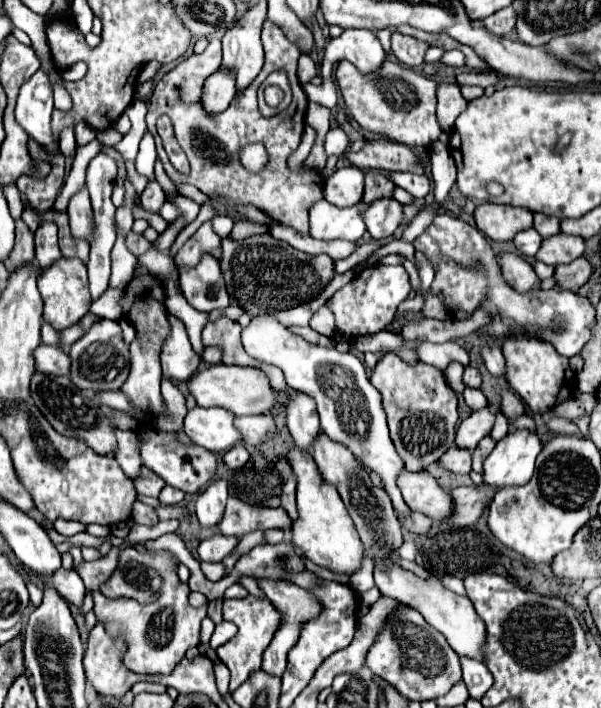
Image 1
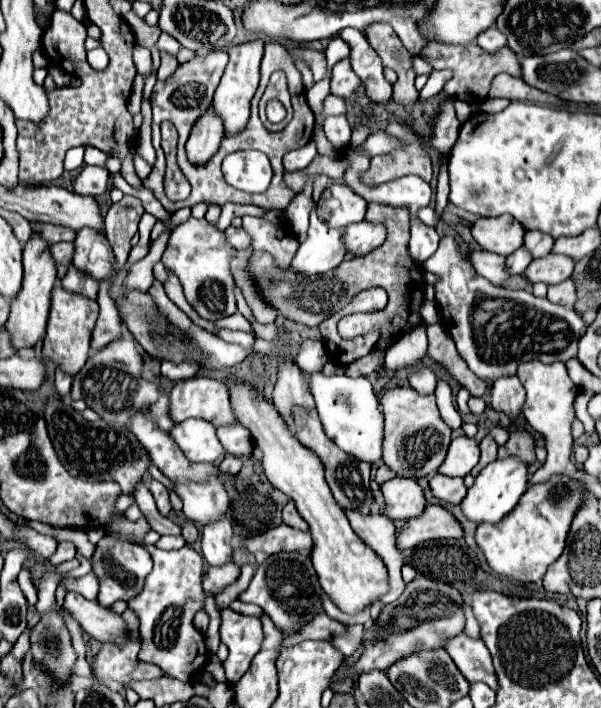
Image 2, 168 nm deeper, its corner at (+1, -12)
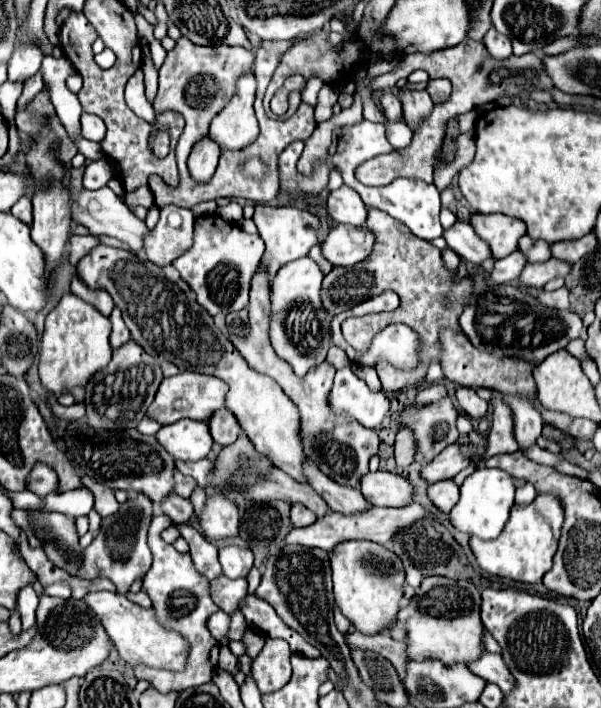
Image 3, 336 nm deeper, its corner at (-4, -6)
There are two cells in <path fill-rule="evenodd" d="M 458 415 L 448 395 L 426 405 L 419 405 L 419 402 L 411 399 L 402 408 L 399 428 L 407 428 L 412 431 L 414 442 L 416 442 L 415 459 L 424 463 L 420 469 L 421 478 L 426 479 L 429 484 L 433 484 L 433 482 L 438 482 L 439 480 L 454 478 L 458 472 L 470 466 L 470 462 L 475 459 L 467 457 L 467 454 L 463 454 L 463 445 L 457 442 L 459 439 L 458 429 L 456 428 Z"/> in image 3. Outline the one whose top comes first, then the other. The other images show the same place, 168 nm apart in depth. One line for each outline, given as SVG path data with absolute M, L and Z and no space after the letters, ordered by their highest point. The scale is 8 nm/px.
M446 395L444 398L427 403L426 405L419 405L419 402L411 399L400 414L400 429L407 428L412 431L414 435L414 442L416 442L415 459L428 464L432 462L442 450L457 442L459 439L458 429L456 428L456 421L458 412L454 408L454 404L450 396Z
M454 442L450 447L442 450L432 462L423 464L420 469L421 478L426 479L429 484L452 479L458 472L470 466L470 462L474 459L463 454L463 445L460 442Z

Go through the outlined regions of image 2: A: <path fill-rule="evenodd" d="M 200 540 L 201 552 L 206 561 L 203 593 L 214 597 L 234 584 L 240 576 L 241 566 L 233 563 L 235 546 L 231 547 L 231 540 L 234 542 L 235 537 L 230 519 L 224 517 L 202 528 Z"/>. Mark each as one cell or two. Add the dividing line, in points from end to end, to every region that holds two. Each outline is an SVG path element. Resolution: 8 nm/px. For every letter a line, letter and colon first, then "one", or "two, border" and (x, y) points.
A: two, border (232, 563), (225, 563), (222, 566), (211, 566), (209, 564), (206, 566)

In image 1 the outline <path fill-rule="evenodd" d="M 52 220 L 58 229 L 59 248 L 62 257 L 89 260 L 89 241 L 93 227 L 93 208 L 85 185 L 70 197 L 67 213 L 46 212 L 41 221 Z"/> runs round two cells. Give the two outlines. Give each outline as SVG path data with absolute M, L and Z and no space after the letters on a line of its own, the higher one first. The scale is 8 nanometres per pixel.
M85 185L80 187L74 196L70 197L67 215L72 236L90 241L93 227L93 208L89 191Z
M46 212L41 221L52 220L58 229L59 248L62 257L80 258L82 262L89 260L89 241L83 238L74 238L69 226L69 217L67 213Z

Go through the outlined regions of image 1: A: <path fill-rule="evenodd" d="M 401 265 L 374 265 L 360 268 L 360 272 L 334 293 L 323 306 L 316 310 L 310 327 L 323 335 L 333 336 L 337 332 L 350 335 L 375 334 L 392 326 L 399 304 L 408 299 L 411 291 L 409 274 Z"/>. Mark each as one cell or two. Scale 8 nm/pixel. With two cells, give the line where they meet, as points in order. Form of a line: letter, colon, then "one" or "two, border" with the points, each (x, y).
A: two, border (327, 302), (332, 311), (335, 326), (338, 329)

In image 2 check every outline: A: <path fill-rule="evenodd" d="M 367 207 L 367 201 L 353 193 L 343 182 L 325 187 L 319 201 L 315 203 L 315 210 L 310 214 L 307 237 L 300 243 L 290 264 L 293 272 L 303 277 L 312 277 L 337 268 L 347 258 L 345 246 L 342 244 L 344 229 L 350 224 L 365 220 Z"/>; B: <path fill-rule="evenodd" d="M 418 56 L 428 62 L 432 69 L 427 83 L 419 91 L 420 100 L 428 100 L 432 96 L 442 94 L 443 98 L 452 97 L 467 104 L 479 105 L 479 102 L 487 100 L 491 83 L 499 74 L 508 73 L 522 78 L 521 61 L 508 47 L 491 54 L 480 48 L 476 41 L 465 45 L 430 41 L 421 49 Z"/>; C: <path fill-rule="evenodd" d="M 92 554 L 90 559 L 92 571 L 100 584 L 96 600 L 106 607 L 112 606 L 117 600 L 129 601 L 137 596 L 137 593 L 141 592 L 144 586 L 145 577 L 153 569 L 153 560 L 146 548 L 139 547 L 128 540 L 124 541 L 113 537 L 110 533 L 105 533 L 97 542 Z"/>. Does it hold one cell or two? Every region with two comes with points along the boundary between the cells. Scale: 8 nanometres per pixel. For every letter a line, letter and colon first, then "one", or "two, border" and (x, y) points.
A: two, border (315, 210), (316, 215), (330, 226), (343, 229)
B: two, border (432, 71), (434, 69), (448, 69), (451, 72), (451, 75), (442, 86), (441, 93)
C: one

